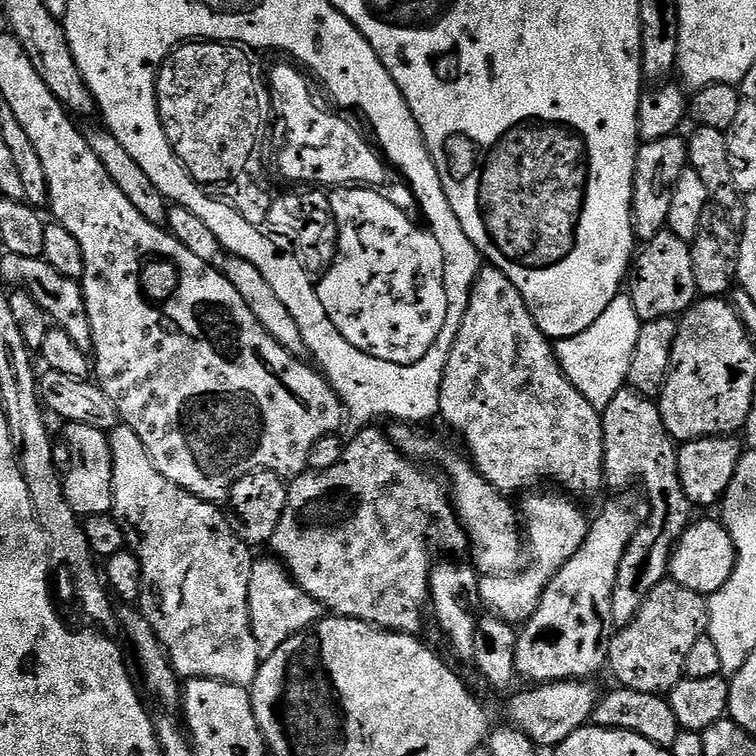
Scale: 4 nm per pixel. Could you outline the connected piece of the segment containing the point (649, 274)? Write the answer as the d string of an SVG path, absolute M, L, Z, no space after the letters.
M667 230L643 241L630 272L630 288L631 284L632 305L641 322L667 316L676 318L687 312L698 299L691 243Z

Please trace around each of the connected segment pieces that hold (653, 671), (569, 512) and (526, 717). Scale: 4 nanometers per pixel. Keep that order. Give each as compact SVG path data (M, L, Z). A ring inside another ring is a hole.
M665 578L658 586L654 586L654 590L650 590L646 602L642 602L636 617L613 635L608 647L607 667L610 672L612 668L613 674L616 675L615 683L619 687L642 690L646 694L654 694L655 696L668 694L671 693L674 686L678 686L680 680L685 679L686 658L692 647L697 644L698 638L707 636L707 634L707 599L694 594L694 590L686 590L686 586L678 586L678 582Z
M536 494L525 495L521 499L525 500L518 504L518 516L522 521L526 548L527 551L528 548L532 551L532 565L515 574L485 575L480 582L480 598L483 607L489 613L499 616L500 619L507 620L513 626L523 625L532 617L548 583L556 577L556 572L562 570L572 555L582 546L590 523L589 517L587 515L584 517L583 510L575 504L577 501L567 495L532 495Z
M591 679L587 680L555 680L549 684L537 684L529 687L529 692L520 692L508 704L508 716L511 727L522 730L534 741L537 749L555 750L559 744L566 742L570 734L574 734L580 728L585 727L591 721L592 712L596 708L598 691L592 685Z

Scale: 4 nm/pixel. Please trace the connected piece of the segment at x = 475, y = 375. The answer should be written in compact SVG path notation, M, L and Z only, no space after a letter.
M484 266L476 276L462 326L442 374L439 419L445 420L464 439L476 471L500 492L524 494L535 489L532 487L539 480L553 480L560 487L557 489L577 497L605 487L601 409L592 405L566 378L556 360L553 341L534 322L522 294L518 294L518 286L502 270Z

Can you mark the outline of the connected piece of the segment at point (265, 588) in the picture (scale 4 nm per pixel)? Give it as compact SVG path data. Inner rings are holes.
M257 559L253 563L250 574L250 598L248 599L250 626L254 634L254 642L258 642L261 657L274 654L274 650L278 650L282 642L294 638L294 634L305 632L322 616L319 602L310 598L306 590L299 588L279 559L271 559Z

